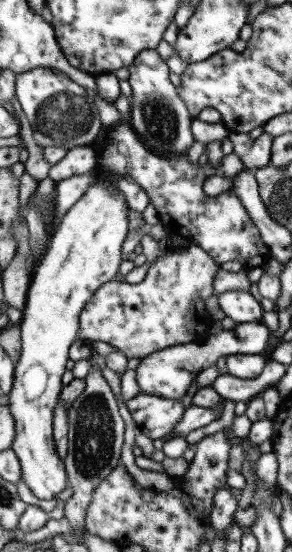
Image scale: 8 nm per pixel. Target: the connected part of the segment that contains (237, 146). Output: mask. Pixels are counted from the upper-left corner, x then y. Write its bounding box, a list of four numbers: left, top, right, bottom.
[227,131,273,171]

